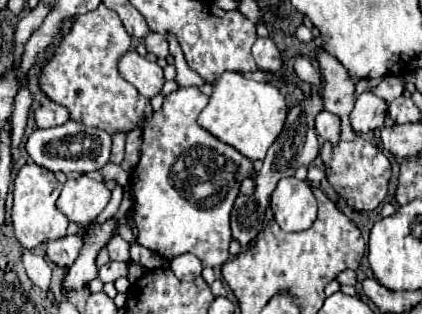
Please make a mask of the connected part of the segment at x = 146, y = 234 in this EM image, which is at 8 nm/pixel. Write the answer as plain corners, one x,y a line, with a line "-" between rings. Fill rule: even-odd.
198,86
178,88
164,98
162,108
144,124
140,162
130,180
134,198
132,210
138,226
138,244
144,248
166,260
190,252
200,258
202,266
220,268
230,256
230,210
240,194
240,182
250,178
254,168
252,160
198,126
196,118
206,108
206,102
208,96
202,94
-
206,146
220,152
224,160
222,166
214,160
206,164
-
184,152
194,152
196,156
174,176
174,164

